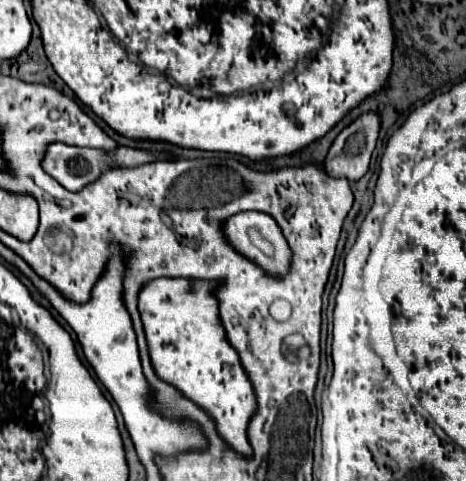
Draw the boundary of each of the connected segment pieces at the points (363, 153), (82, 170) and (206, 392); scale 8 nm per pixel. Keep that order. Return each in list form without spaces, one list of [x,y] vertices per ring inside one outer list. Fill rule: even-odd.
[[[376,112],[362,114],[350,126],[346,126],[336,136],[324,158],[326,174],[334,178],[346,178],[348,182],[358,182],[368,172],[378,130],[380,116]]]
[[[52,142],[48,144],[44,158],[42,158],[42,168],[46,174],[50,174],[52,178],[56,178],[58,184],[62,184],[66,190],[70,192],[78,192],[82,190],[86,184],[94,182],[100,172],[104,172],[108,166],[134,166],[134,164],[144,164],[144,162],[154,162],[154,160],[168,160],[170,156],[166,154],[152,154],[146,150],[136,150],[136,148],[128,148],[128,146],[118,146],[114,152],[104,154],[102,150],[94,150],[94,148],[78,148],[78,146],[68,146],[64,142]]]
[[[156,278],[140,290],[138,310],[156,376],[200,406],[214,420],[228,448],[242,456],[252,456],[248,422],[256,414],[258,404],[240,356],[230,346],[222,320],[218,320],[216,288],[218,282],[210,280]]]

